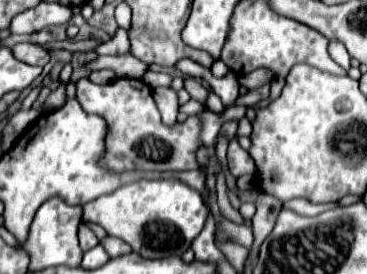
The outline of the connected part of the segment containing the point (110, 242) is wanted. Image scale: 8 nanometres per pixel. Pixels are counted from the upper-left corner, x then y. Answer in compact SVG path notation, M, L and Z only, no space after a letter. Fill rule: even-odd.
M107 236L100 242L100 244L104 248L107 248L107 254L109 254L111 258L121 256L121 254L129 254L129 252L131 252L131 248L129 248L123 240L117 240L117 238L112 236Z

